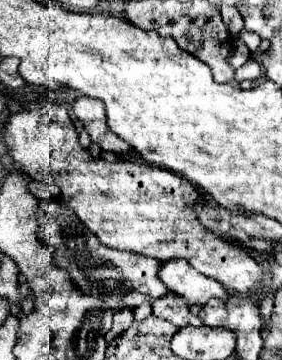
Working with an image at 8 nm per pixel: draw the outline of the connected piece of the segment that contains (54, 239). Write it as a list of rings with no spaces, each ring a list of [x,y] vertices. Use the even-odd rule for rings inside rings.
[[[40,201],[38,237],[42,237],[44,243],[54,247],[56,265],[70,275],[74,287],[78,287],[80,293],[104,297],[104,305],[110,307],[114,313],[122,309],[134,309],[144,301],[154,301],[170,293],[170,289],[166,289],[166,285],[158,281],[158,261],[138,253],[104,247],[90,231],[84,229],[78,217],[74,217],[72,213],[68,215],[68,211],[56,201]]]

